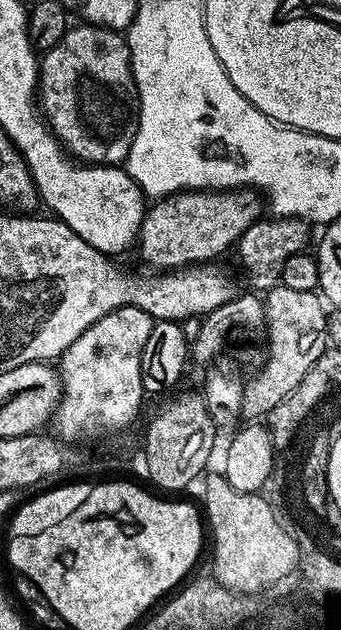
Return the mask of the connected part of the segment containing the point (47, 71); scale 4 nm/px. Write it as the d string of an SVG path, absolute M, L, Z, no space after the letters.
M87 23L77 26L77 29L76 26L69 28L64 38L53 49L47 50L39 62L38 105L57 141L77 162L119 166L127 162L136 127L140 123L140 107L136 81L132 78L132 56L128 42L114 29L101 29Z

